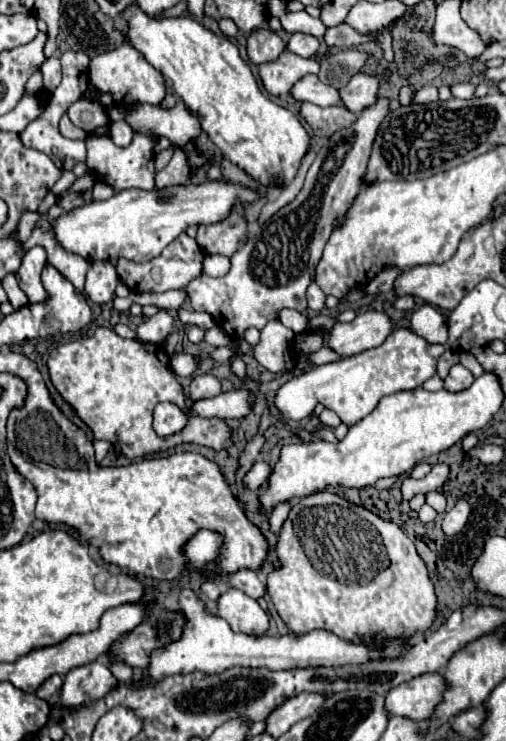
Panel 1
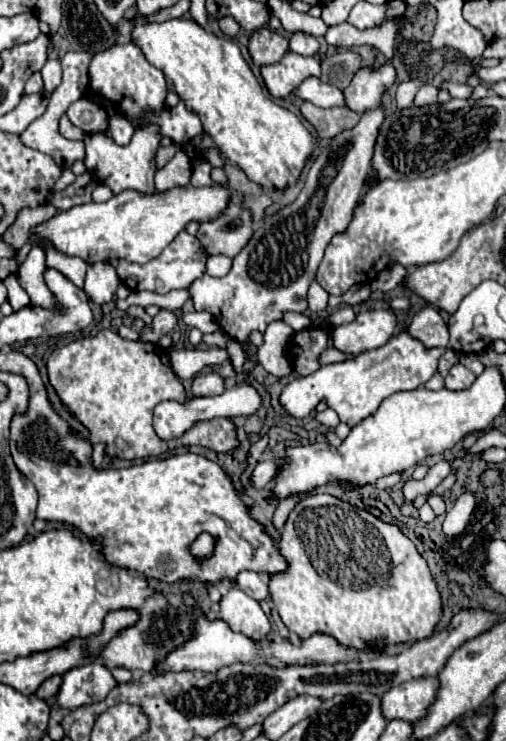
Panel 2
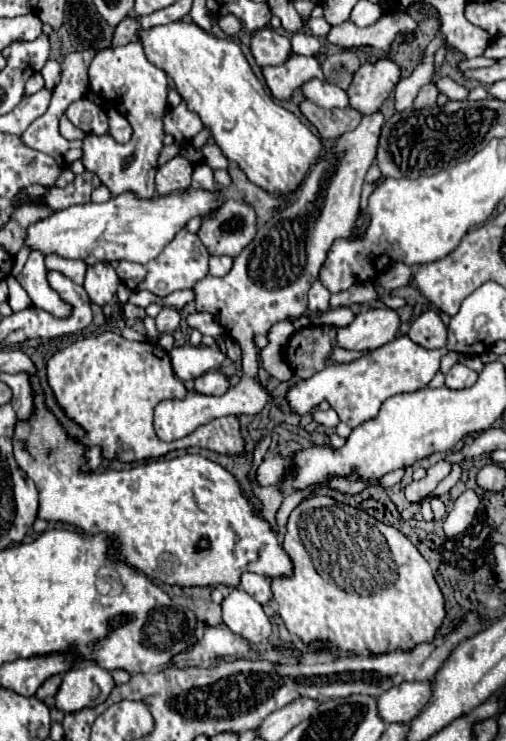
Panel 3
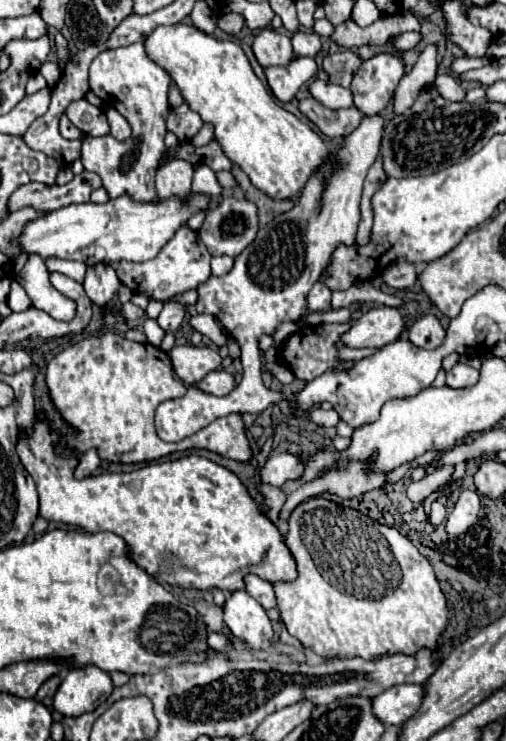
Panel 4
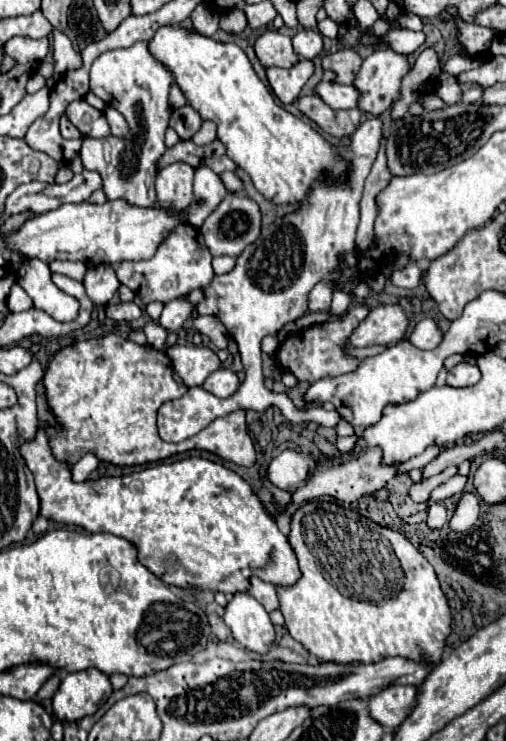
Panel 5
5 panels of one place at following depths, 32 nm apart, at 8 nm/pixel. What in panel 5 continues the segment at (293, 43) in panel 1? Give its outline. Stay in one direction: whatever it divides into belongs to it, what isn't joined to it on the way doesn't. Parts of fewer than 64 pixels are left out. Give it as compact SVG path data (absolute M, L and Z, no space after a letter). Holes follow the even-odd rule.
M300 30L294 34L292 44L294 44L294 52L298 56L312 60L322 50L322 36L318 30Z

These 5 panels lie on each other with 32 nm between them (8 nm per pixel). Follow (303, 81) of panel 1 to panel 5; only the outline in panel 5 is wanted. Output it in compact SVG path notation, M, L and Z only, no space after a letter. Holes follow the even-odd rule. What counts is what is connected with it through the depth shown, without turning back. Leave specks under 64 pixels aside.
M318 82L314 92L334 110L346 110L356 108L358 104L358 92L354 86L344 86L336 82Z

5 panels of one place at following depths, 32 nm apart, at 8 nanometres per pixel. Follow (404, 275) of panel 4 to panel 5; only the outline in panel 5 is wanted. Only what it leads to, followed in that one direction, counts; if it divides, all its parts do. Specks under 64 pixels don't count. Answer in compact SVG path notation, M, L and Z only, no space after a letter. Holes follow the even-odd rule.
M408 262L400 270L392 270L388 280L398 288L416 288L422 280L422 270L414 262Z

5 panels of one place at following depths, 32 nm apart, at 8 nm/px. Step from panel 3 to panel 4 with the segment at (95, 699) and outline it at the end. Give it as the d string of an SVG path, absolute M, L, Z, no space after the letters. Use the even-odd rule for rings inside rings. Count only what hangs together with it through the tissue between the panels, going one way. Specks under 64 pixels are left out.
M92 664L72 668L64 676L54 696L54 708L62 716L80 716L84 712L94 710L100 702L104 702L110 696L112 688L114 684L108 672Z

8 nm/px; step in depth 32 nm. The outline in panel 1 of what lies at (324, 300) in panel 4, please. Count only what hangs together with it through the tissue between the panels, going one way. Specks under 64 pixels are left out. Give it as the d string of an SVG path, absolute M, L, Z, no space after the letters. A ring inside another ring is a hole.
M312 282L306 290L306 298L308 298L308 310L312 312L322 312L324 310L324 300L326 300L326 294L318 288L316 282Z

